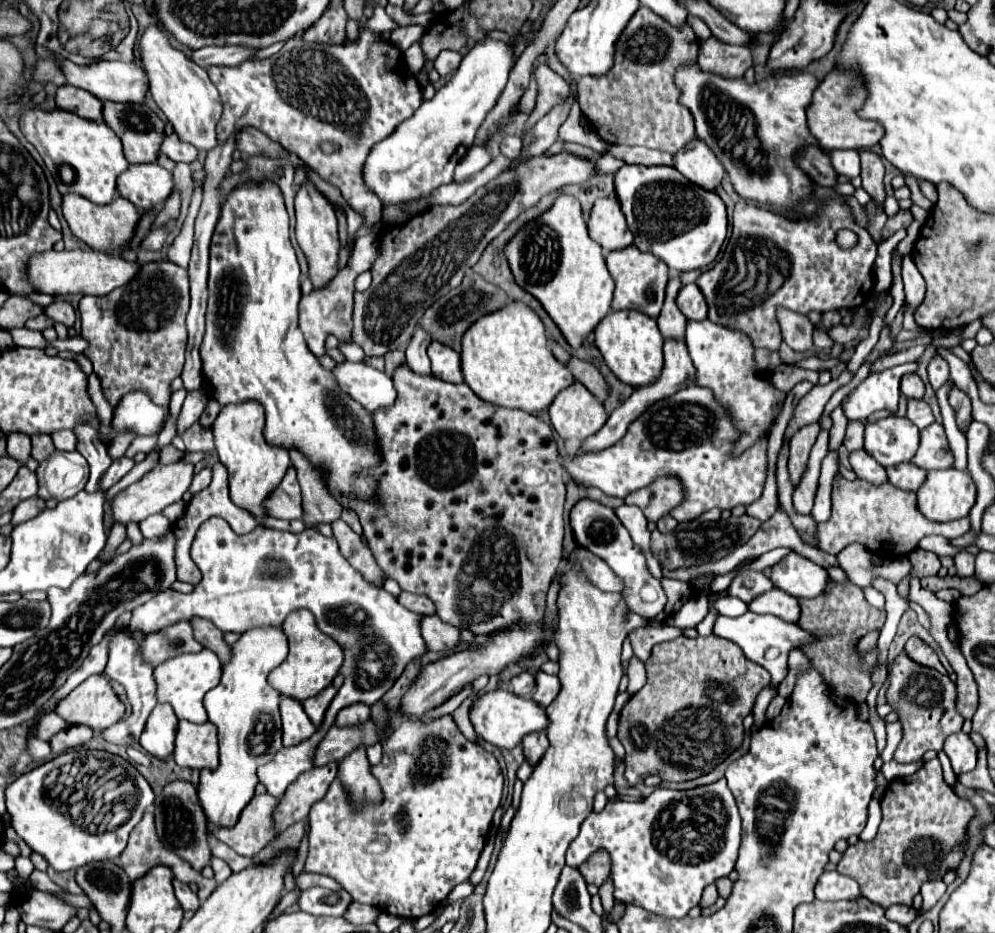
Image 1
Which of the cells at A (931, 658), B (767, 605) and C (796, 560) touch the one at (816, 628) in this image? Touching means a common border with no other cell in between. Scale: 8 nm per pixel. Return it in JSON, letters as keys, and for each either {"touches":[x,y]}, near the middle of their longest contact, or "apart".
{"A":"apart","B":{"touches":[799,610]},"C":{"touches":[818,594]}}

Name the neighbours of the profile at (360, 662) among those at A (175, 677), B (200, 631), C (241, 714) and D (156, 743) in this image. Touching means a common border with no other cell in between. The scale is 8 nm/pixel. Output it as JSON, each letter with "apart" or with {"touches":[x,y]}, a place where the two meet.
{"A":{"touches":[156,685]},"B":{"touches":[210,623]},"C":{"touches":[265,764]},"D":{"touches":[145,723]}}

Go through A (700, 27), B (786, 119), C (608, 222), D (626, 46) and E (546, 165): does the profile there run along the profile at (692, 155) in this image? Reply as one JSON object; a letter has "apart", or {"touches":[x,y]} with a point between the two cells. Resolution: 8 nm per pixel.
{"A":"apart","B":{"touches":[713,153]},"C":"apart","D":{"touches":[685,147]},"E":"apart"}

